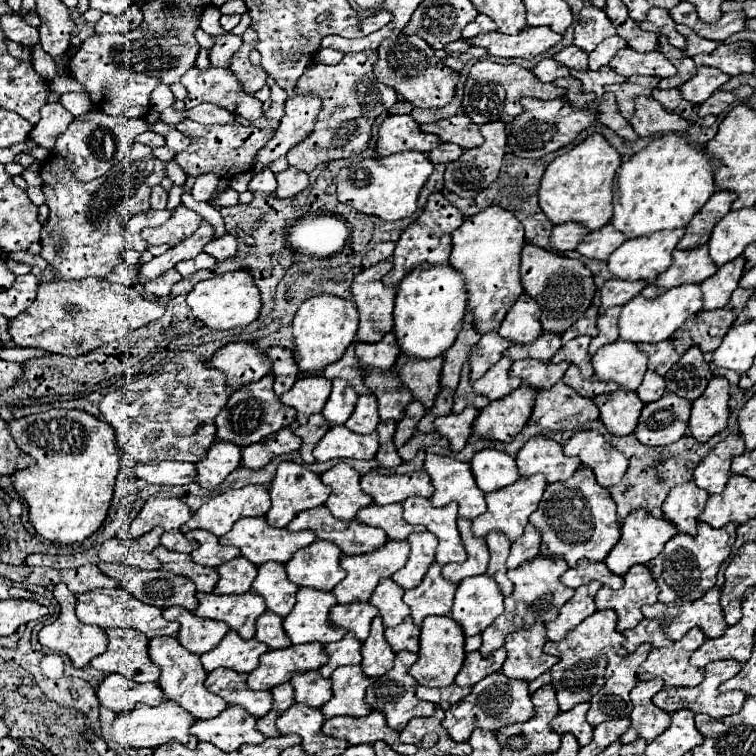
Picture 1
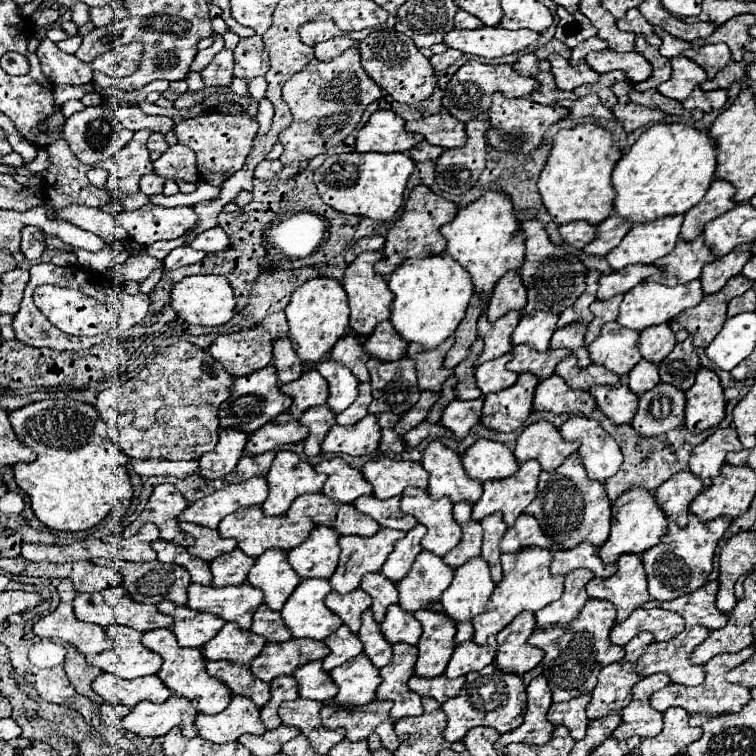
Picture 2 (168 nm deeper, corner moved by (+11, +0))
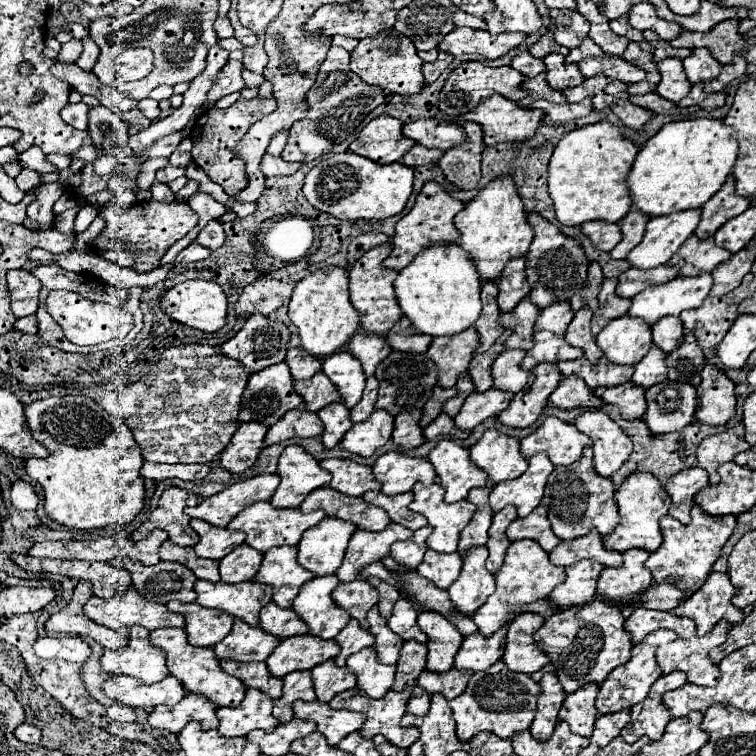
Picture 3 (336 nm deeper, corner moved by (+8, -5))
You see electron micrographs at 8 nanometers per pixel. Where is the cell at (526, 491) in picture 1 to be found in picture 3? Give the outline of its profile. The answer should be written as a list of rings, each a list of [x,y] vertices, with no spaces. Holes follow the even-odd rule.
[[[535,454],[529,458],[529,468],[523,476],[509,480],[509,482],[499,482],[493,486],[489,494],[489,506],[493,512],[499,512],[505,506],[515,506],[517,516],[525,518],[531,514],[541,498],[543,498],[543,488],[547,482],[547,476],[553,472],[553,464],[547,456]]]

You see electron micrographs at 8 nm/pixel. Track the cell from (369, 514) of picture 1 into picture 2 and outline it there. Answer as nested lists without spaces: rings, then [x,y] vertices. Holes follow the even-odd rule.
[[[362,495],[360,499],[354,501],[356,509],[370,515],[374,521],[378,521],[382,527],[388,527],[388,529],[400,529],[400,531],[410,531],[418,521],[412,517],[412,515],[406,515],[400,511],[400,499],[402,495],[398,497],[390,497],[390,499],[376,499],[374,495]]]

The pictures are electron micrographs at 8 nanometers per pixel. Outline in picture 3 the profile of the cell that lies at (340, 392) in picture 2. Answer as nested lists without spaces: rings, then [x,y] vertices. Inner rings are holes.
[[[341,350],[339,354],[331,354],[323,362],[323,372],[329,376],[329,380],[337,386],[341,394],[341,402],[345,408],[353,408],[361,400],[361,392],[365,388],[365,376],[361,364]]]

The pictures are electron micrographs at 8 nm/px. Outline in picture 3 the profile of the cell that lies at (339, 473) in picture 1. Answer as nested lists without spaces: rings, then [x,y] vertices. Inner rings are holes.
[[[339,458],[321,460],[319,466],[331,472],[333,480],[329,482],[329,488],[337,492],[357,498],[369,490],[379,490],[379,482],[373,478],[373,472],[369,466],[361,466],[351,460],[339,460]]]

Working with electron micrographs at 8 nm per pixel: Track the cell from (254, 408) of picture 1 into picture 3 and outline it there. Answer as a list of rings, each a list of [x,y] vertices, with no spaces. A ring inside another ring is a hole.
[[[285,362],[275,364],[271,368],[265,368],[263,372],[253,372],[249,376],[247,388],[243,392],[243,400],[239,406],[239,414],[237,414],[237,422],[259,422],[263,426],[273,426],[279,418],[285,416],[285,412],[299,408],[303,400],[299,400],[299,396],[293,390],[293,380],[289,374],[289,368]]]

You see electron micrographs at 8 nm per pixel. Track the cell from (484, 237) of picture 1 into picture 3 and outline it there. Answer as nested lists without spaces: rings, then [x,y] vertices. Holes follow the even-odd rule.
[[[499,176],[495,182],[487,184],[479,196],[467,202],[455,216],[455,228],[461,234],[459,248],[469,254],[483,282],[497,282],[505,264],[511,258],[525,256],[533,240],[533,230],[527,224],[527,214],[511,176]]]

